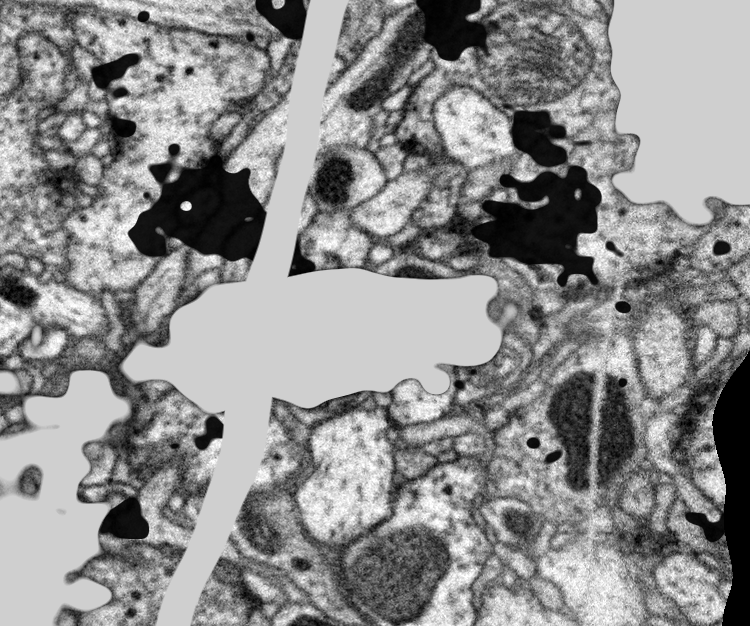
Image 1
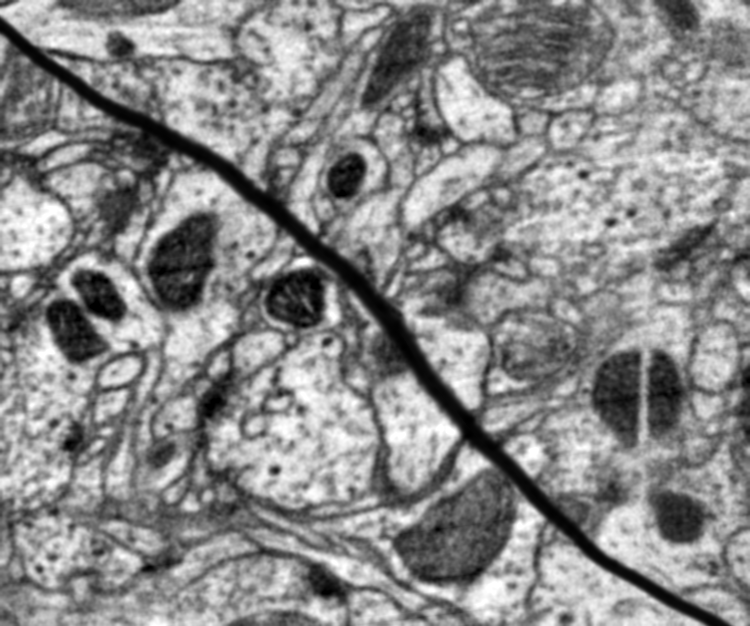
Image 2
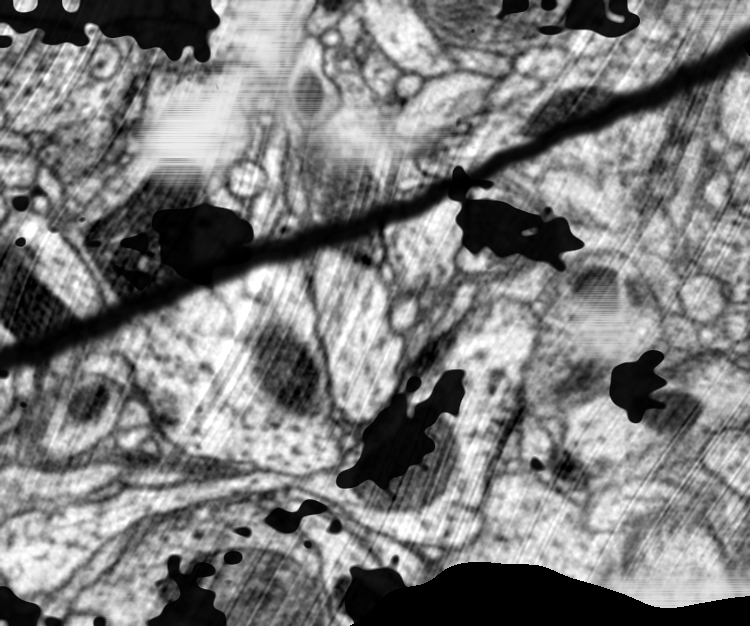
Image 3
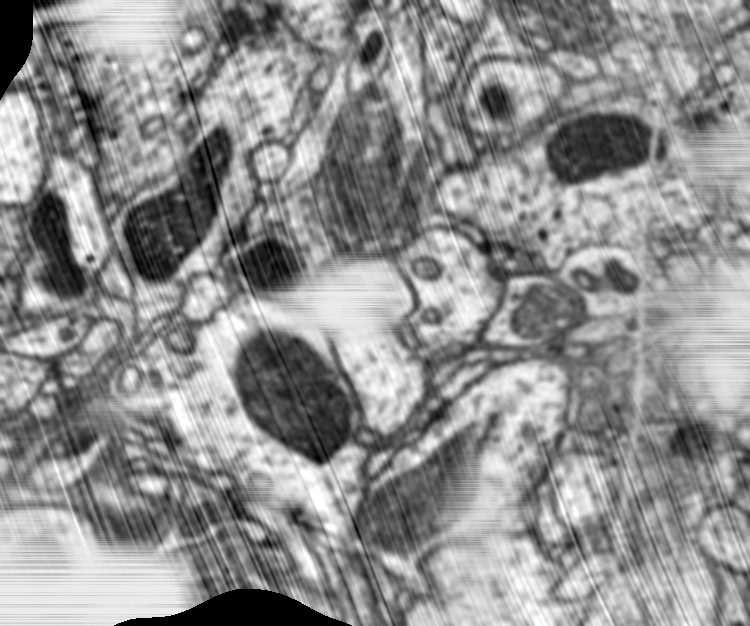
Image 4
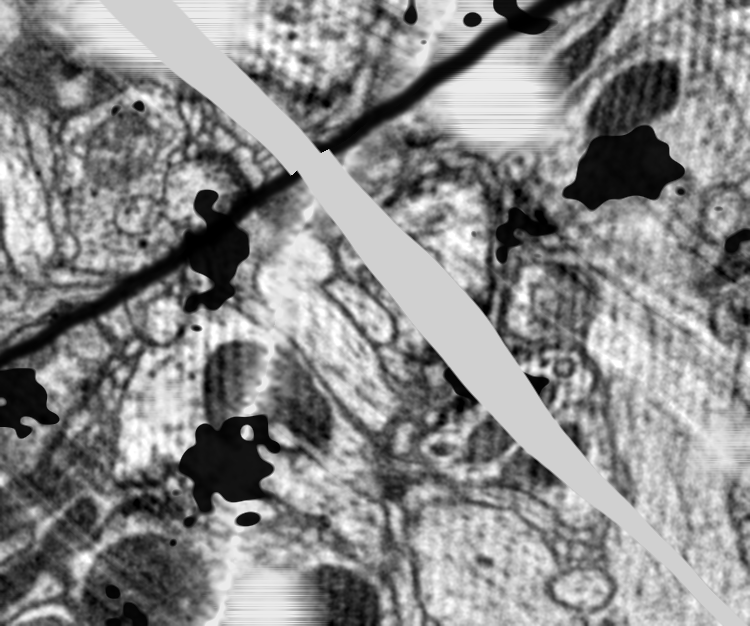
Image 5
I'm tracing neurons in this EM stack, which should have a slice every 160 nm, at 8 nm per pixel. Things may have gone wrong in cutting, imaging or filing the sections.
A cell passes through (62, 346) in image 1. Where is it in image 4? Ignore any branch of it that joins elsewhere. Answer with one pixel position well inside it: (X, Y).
(58, 335)

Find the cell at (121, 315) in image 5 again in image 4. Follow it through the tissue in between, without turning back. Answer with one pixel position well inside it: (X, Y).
(102, 339)

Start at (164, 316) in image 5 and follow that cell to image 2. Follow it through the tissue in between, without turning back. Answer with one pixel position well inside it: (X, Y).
(255, 347)

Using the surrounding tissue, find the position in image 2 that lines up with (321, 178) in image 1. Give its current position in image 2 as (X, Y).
(343, 191)

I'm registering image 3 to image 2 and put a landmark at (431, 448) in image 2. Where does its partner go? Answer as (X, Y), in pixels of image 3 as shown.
(369, 409)

